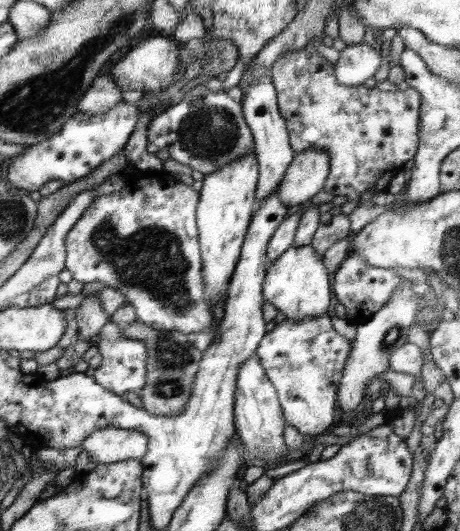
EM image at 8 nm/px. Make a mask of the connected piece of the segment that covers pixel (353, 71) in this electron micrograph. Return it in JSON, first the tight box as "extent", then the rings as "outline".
{"extent":[334,41,383,85],"outline":[[[364,41],[358,45],[347,45],[334,65],[334,75],[342,85],[362,85],[374,78],[383,65],[379,48],[371,47]]]}

